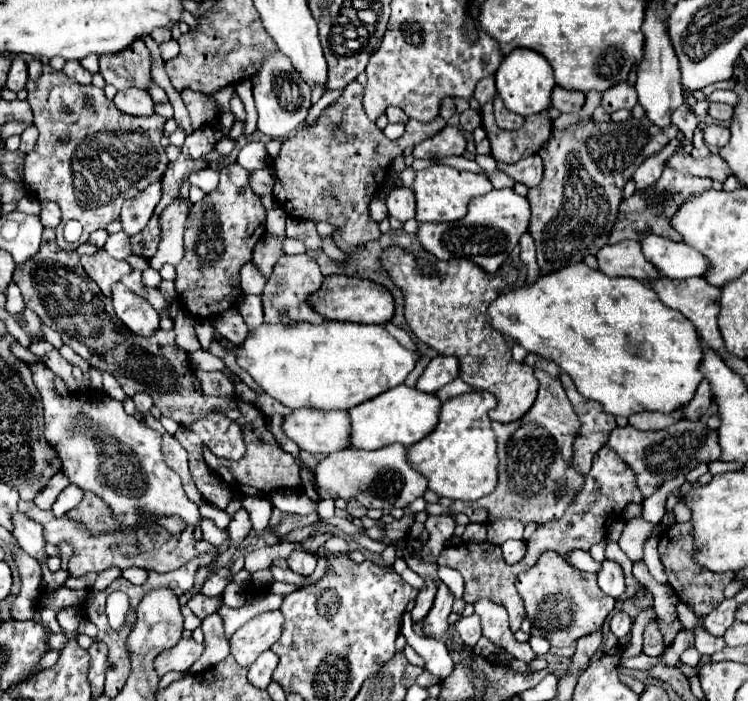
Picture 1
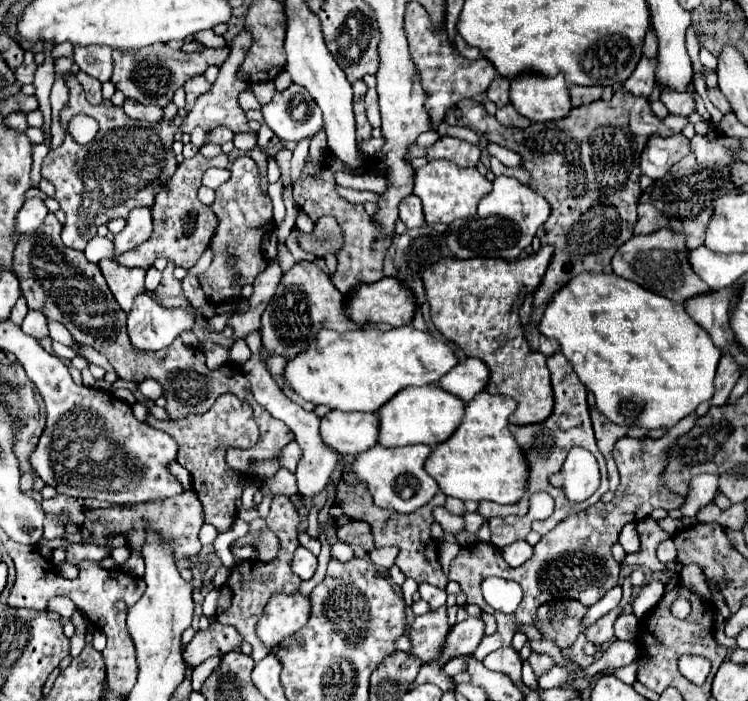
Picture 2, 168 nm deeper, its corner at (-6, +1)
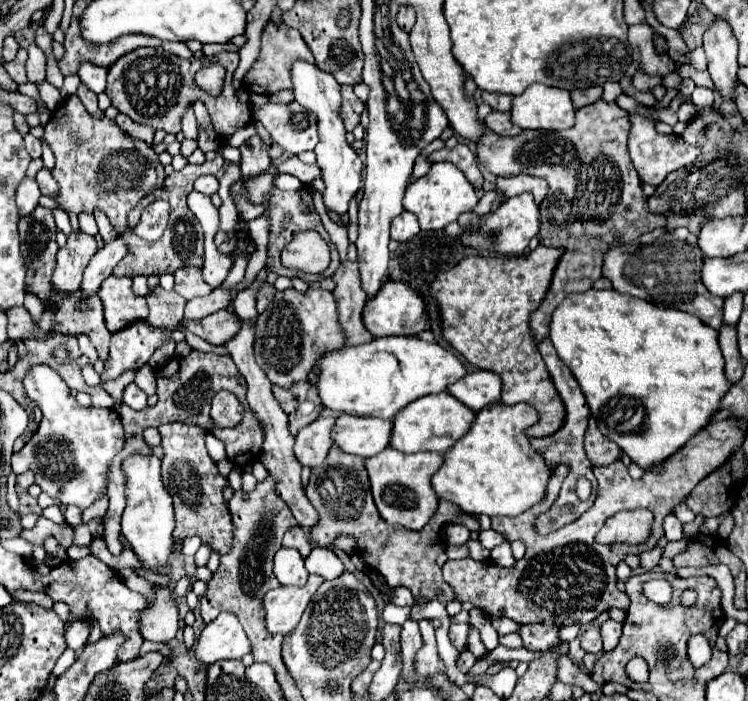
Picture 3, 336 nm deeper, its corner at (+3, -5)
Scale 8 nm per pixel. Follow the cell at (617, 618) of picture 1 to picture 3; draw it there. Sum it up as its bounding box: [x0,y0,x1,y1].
[600,620,622,652]

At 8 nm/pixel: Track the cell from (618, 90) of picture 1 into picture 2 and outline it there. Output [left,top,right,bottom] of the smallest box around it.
[623,58,653,96]

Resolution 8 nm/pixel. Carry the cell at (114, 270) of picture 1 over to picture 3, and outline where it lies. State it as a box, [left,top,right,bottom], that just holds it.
[98,276,148,332]

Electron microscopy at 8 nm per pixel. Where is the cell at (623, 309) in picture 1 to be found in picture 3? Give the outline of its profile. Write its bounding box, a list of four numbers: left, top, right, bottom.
[550,290,732,470]

